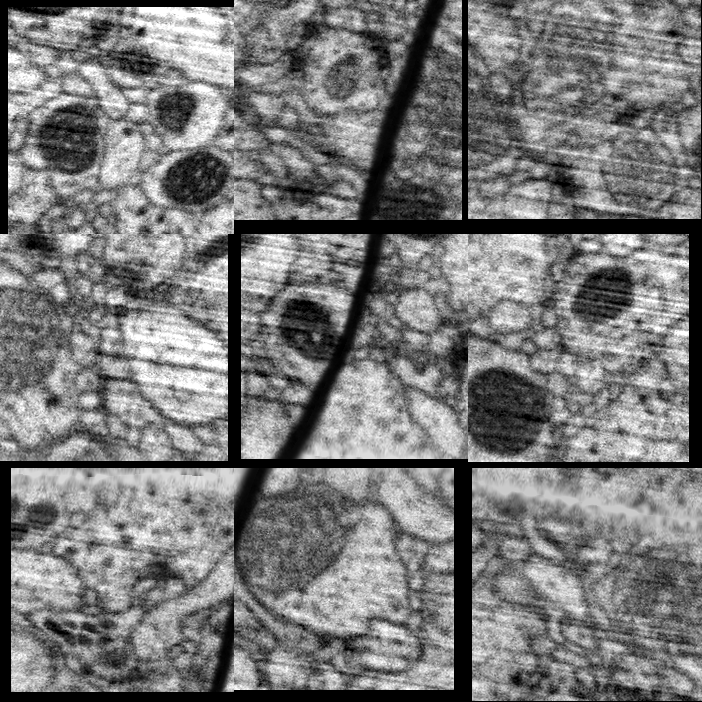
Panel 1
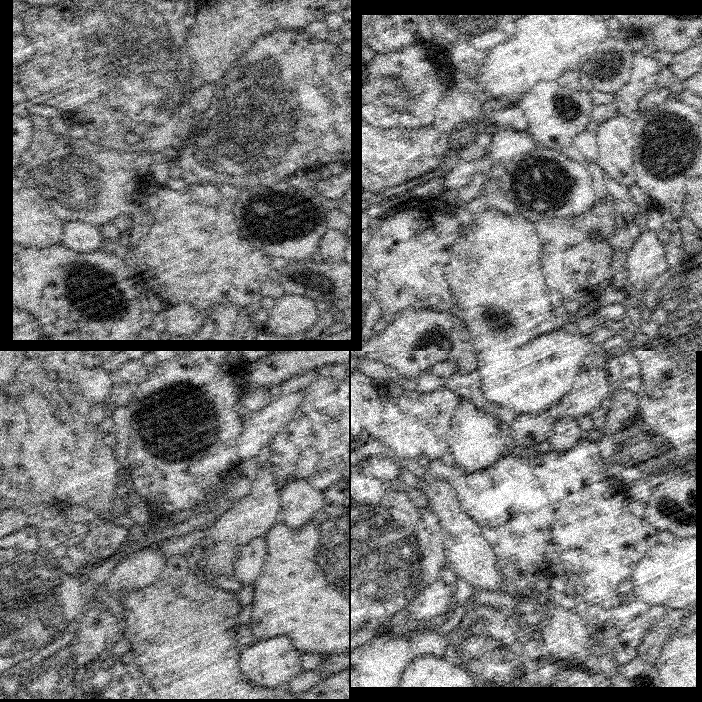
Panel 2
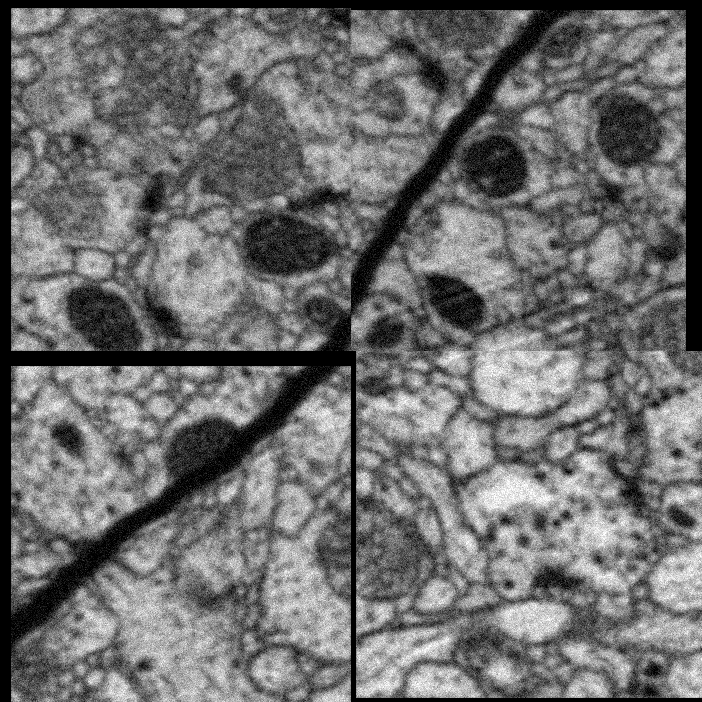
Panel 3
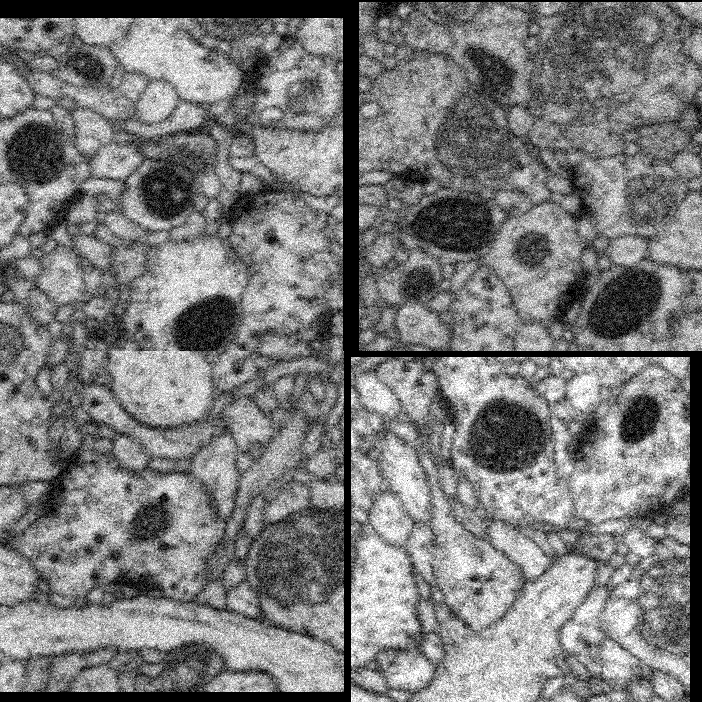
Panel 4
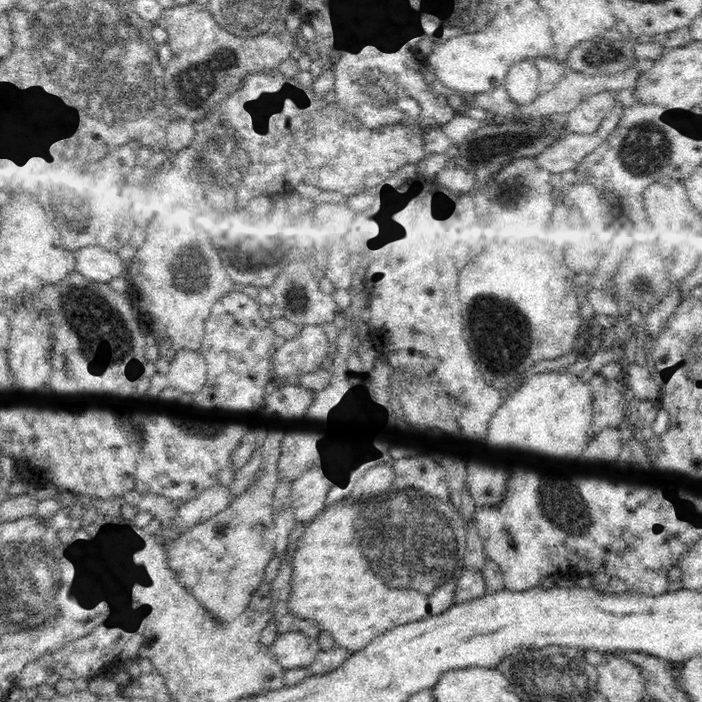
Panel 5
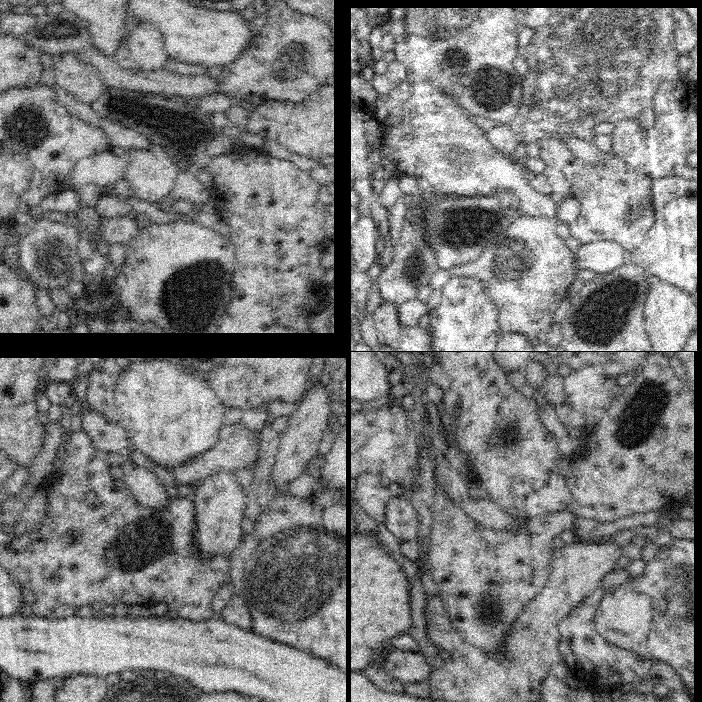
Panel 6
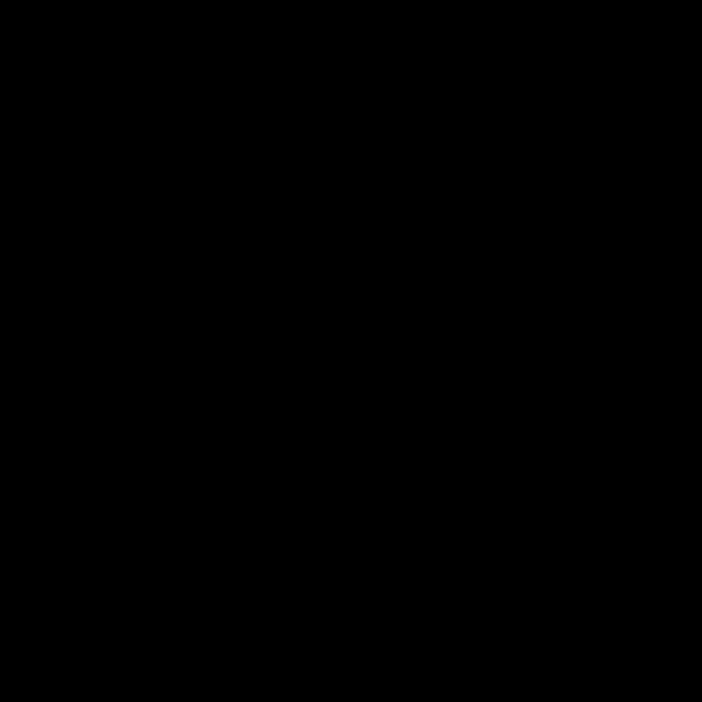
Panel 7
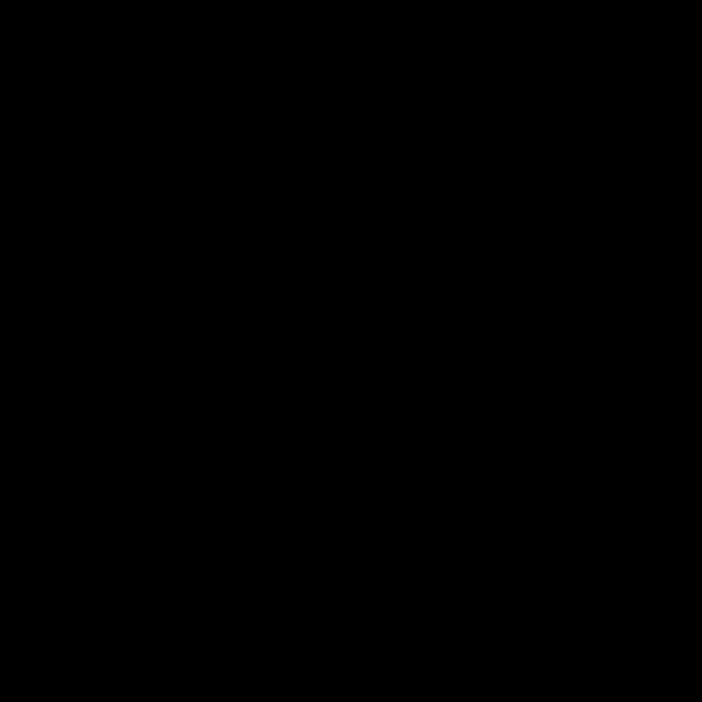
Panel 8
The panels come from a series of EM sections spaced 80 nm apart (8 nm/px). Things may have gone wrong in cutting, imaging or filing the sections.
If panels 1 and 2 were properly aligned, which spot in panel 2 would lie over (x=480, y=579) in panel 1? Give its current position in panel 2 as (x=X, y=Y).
(x=194, y=584)

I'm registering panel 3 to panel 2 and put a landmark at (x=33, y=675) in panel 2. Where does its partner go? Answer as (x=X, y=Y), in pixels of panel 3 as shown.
(x=19, y=667)

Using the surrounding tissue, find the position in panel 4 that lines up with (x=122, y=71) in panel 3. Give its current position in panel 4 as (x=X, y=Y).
(x=604, y=58)

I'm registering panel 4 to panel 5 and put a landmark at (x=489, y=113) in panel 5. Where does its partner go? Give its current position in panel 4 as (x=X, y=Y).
(x=191, y=123)

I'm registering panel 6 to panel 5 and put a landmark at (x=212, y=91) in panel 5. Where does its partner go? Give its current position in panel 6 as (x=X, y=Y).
(x=470, y=89)

